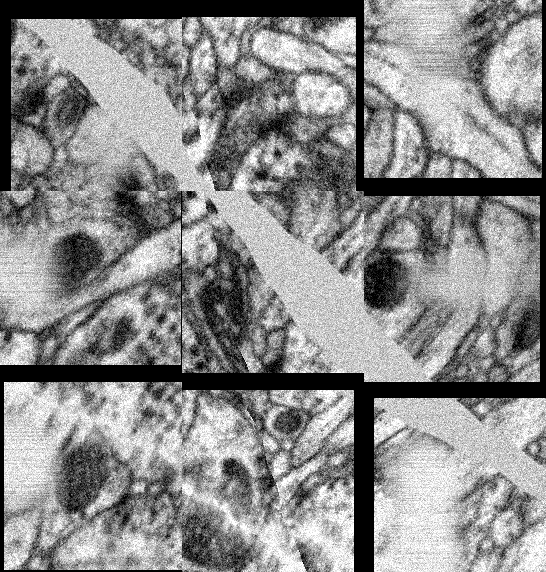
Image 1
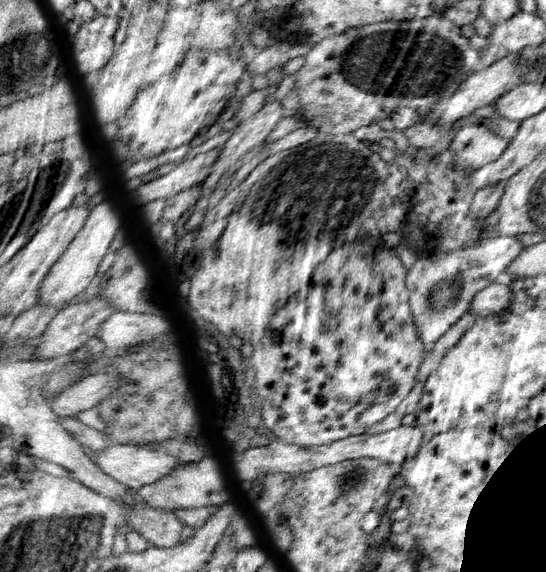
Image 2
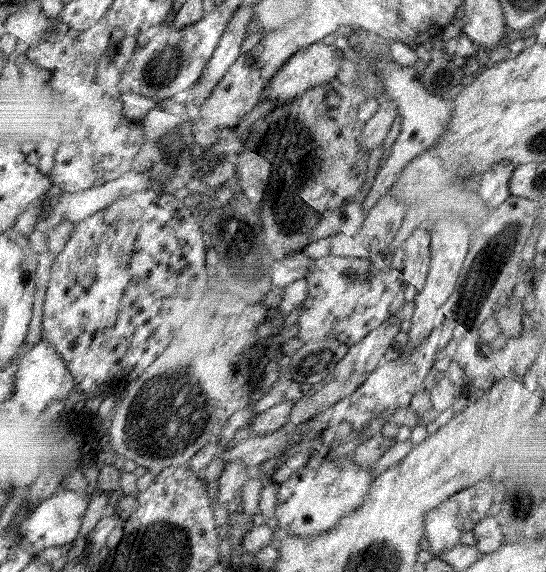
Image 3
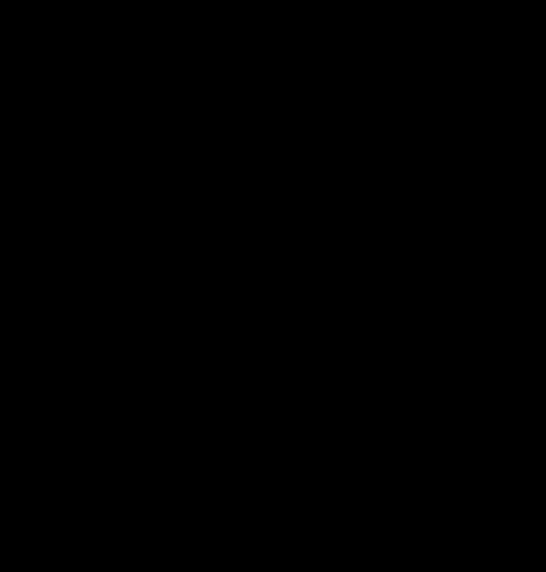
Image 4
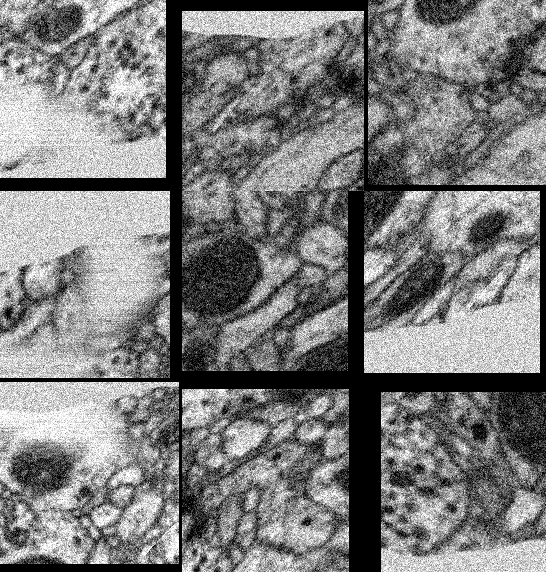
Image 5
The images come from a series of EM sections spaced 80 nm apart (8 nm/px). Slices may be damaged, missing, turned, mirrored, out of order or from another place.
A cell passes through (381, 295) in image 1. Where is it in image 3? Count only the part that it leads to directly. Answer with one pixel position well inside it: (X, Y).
(342, 292)

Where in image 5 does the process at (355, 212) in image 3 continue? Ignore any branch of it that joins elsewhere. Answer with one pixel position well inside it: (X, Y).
(372, 265)

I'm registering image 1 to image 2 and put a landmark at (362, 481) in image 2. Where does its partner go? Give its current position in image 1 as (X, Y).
(63, 258)

